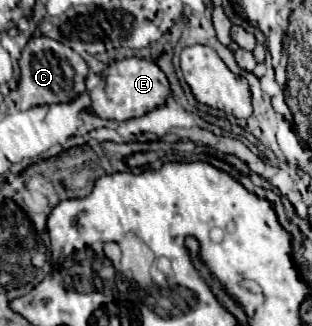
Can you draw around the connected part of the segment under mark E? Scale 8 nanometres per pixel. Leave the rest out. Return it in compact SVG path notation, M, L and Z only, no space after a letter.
M144 58L116 60L104 68L100 78L102 78L102 82L98 84L98 88L88 92L90 110L98 118L118 120L118 122L130 120L130 118L146 114L152 108L162 106L166 102L166 98L170 96L170 86L168 86L164 72L154 62L148 62Z

